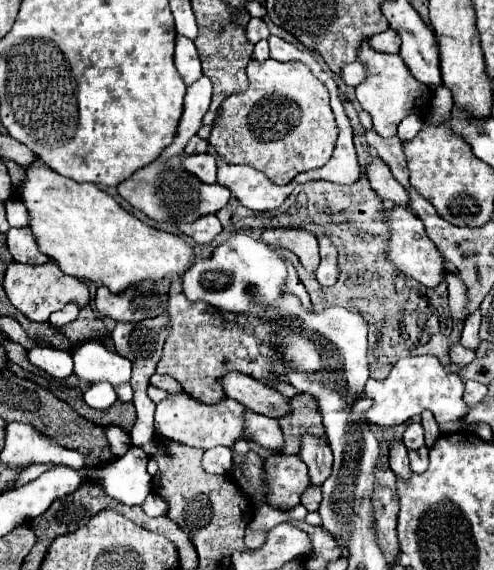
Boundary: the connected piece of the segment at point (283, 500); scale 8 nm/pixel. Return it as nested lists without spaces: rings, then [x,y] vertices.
[[[283,452],[271,454],[265,462],[265,476],[269,484],[269,506],[279,510],[291,510],[301,502],[301,494],[311,486],[307,476],[307,464],[299,456],[287,456]]]

